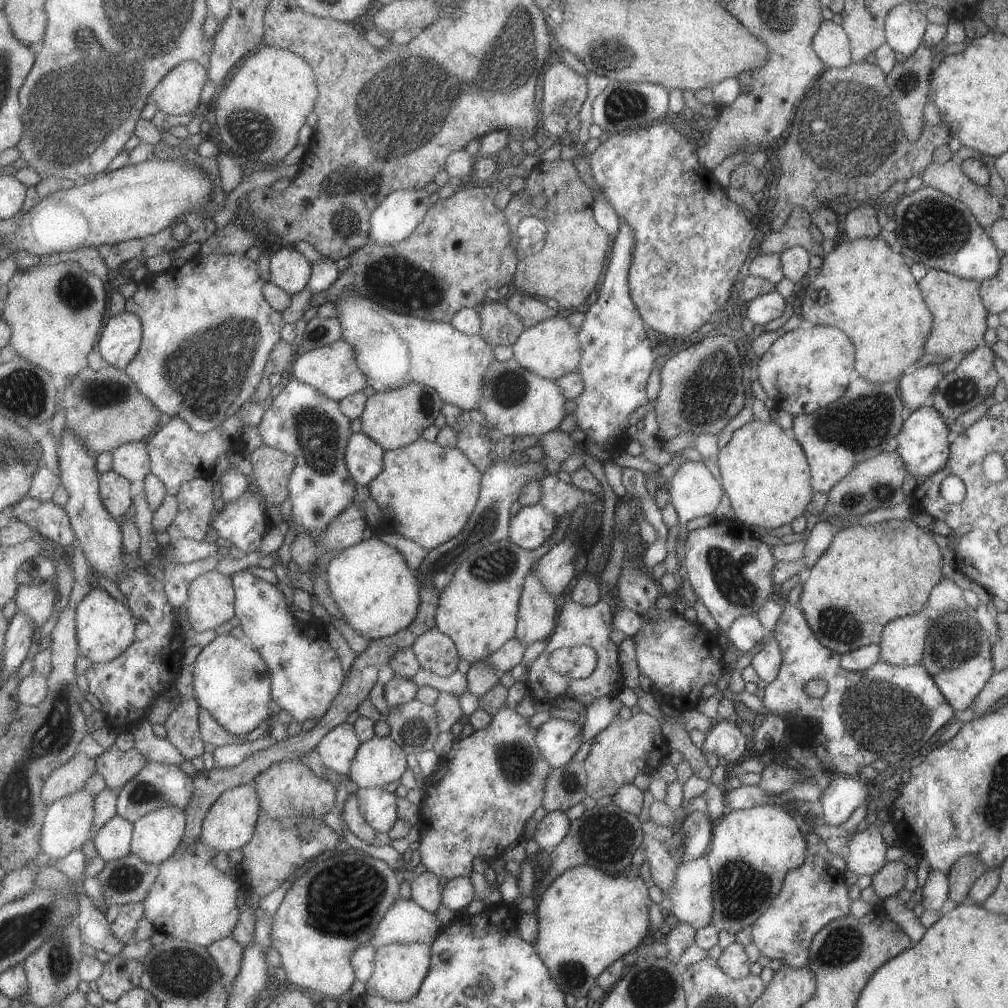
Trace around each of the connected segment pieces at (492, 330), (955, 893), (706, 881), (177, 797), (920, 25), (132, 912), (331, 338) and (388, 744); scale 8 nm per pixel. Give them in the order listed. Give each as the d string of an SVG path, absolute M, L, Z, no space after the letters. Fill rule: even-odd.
M507 300L488 301L480 308L482 316L481 335L489 344L495 346L514 346L521 334L525 332L526 324L507 304Z
M966 854L955 859L947 872L948 898L956 902L966 902L970 886L986 871L986 864L977 856Z
M705 856L678 866L666 897L671 902L668 918L687 923L694 929L711 924L712 874Z
M151 761L135 779L122 788L118 799L118 813L136 823L145 815L165 807L179 806L189 811L195 790L196 780L188 776L187 772L183 773L179 765Z
M903 1L891 7L884 18L884 37L886 43L903 56L911 56L922 42L928 23L916 3Z
M144 902L115 905L107 910L106 915L115 936L129 945L135 941L137 924L146 916L146 906Z
M315 315L306 324L300 352L306 353L343 339L342 328L343 325L339 317Z
M375 735L361 743L350 777L360 788L387 786L405 774L407 754L393 737Z

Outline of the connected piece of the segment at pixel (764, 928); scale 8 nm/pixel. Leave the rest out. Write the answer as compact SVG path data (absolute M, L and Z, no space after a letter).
M816 854L808 855L799 868L786 872L781 888L772 903L761 916L752 924L752 943L758 948L761 955L769 960L779 960L781 965L794 969L808 966L808 948L817 931L830 920L844 917L849 912L852 900L847 895L848 886L843 881L843 875L837 869L830 867L825 860Z

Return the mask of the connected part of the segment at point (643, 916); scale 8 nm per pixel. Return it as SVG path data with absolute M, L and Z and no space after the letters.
M630 863L621 871L608 873L605 869L593 865L581 865L555 878L546 888L540 900L536 900L539 917L537 940L533 942L540 952L545 964L549 965L558 984L575 998L589 996L589 991L595 986L600 972L621 956L629 954L639 946L649 930L649 896L647 886L639 878L639 867Z

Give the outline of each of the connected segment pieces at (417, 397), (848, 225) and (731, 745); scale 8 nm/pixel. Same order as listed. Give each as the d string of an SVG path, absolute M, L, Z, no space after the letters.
M411 383L390 391L376 391L368 398L361 420L361 432L373 437L387 451L403 448L419 440L421 434L435 424L443 413L445 401L434 388L421 383Z
M865 203L859 208L847 211L843 218L843 234L848 239L874 239L879 236L879 224L876 217L877 207Z
M717 720L709 734L705 734L705 741L701 747L703 754L706 751L713 752L733 765L747 746L747 739L737 725L737 722Z

